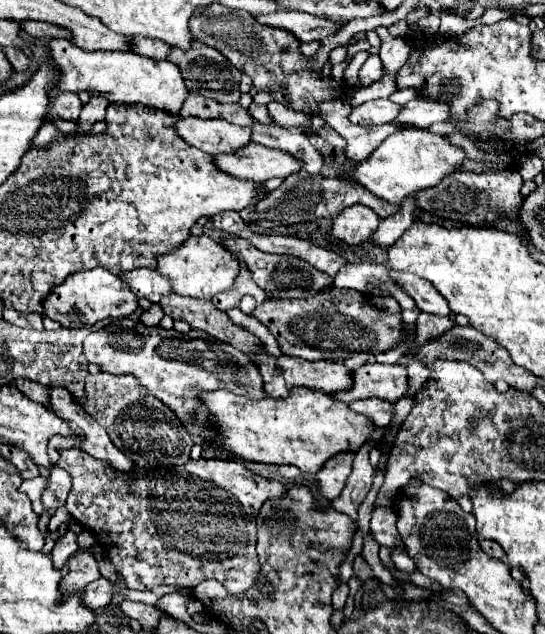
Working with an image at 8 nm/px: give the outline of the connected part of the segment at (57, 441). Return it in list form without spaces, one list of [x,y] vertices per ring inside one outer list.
[[[77,429],[77,435],[73,437],[63,437],[60,435],[53,436],[48,444],[47,452],[50,459],[50,462],[53,465],[57,464],[57,461],[60,458],[60,453],[58,450],[67,449],[71,447],[80,447],[82,441],[82,432],[80,429]]]

